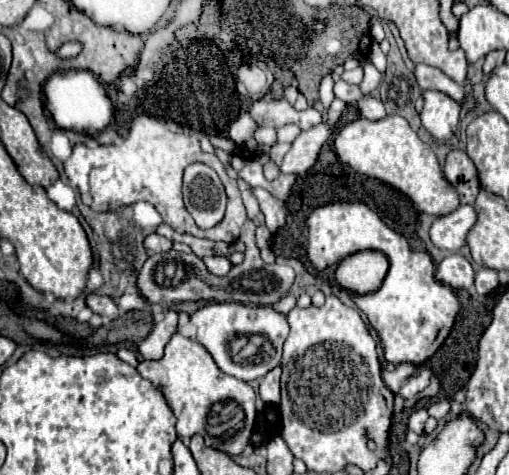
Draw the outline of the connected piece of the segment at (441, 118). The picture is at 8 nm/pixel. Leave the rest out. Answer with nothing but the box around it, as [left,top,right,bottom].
[422,90,460,142]

